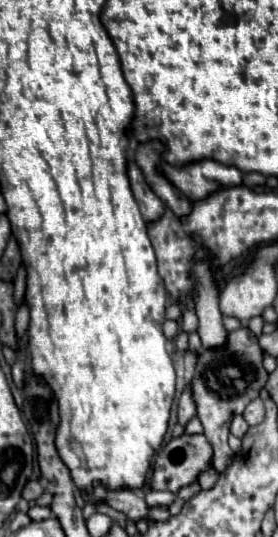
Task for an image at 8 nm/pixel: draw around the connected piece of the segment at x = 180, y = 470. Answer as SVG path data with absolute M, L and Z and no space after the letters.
M183 434L179 438L173 438L155 456L153 480L151 480L153 490L179 492L183 486L189 486L189 484L197 482L199 474L213 466L211 464L211 456L213 456L213 448L211 448L211 444L207 442L207 438L203 434Z

